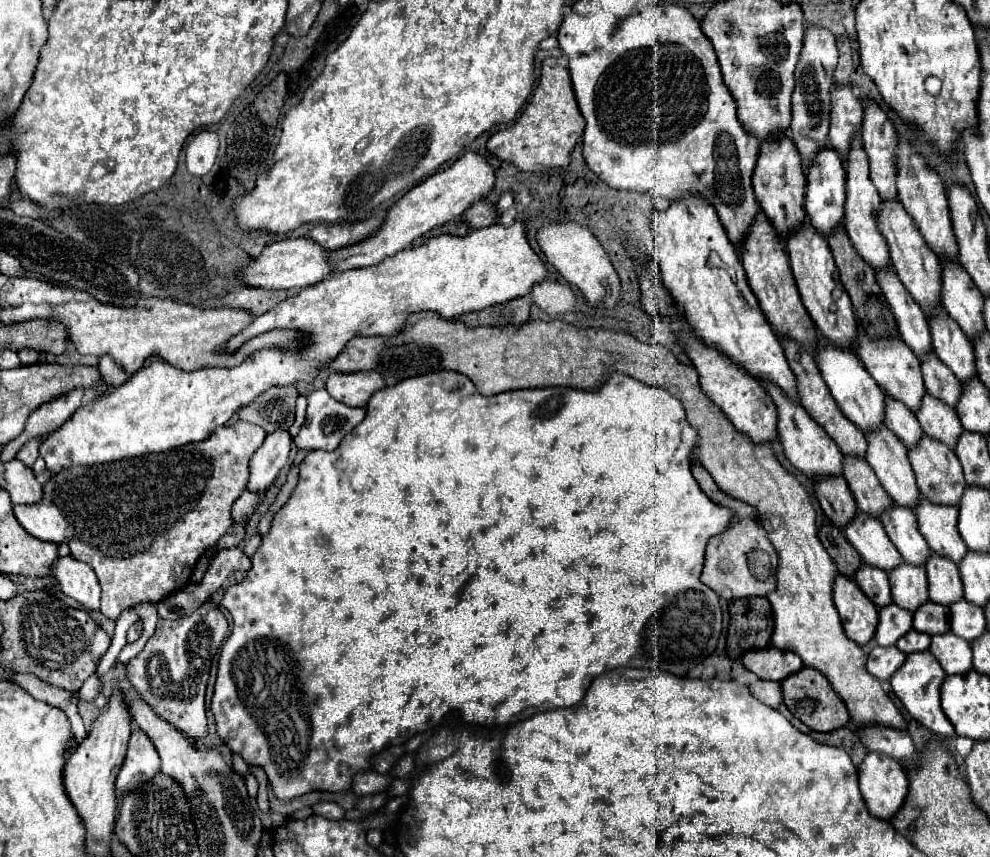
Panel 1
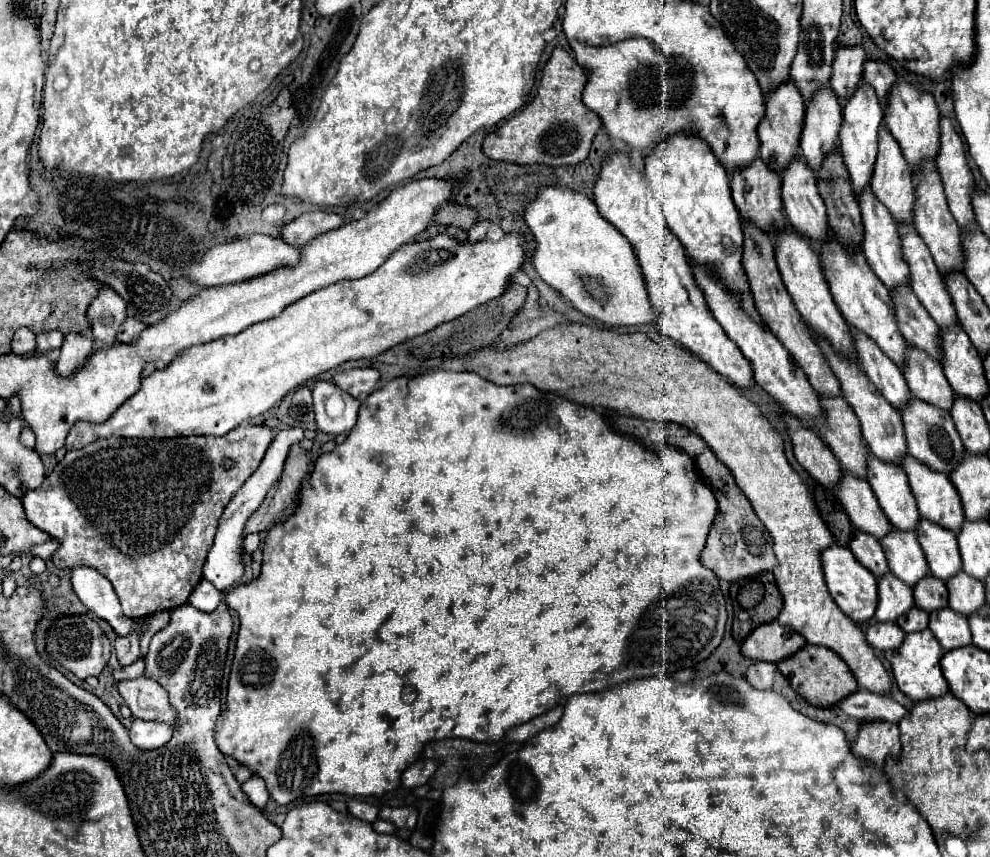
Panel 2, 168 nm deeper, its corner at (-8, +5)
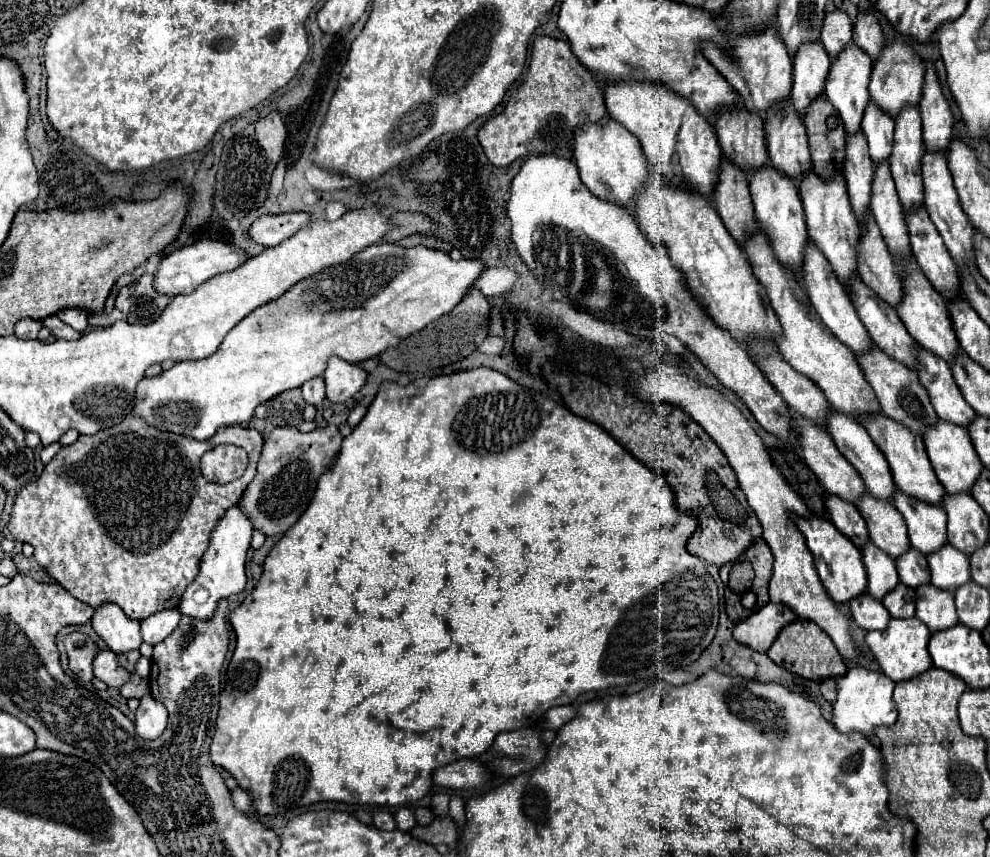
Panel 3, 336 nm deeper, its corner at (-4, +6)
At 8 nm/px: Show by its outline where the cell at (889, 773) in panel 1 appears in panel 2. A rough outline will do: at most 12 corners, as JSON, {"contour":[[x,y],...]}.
{"contour":[[862,721],[850,747],[882,769],[900,755],[900,729],[888,721]]}

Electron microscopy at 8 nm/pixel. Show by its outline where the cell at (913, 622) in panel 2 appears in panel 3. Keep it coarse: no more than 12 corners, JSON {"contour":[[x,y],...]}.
{"contour":[[898,584],[882,604],[892,618],[914,618],[916,592]]}

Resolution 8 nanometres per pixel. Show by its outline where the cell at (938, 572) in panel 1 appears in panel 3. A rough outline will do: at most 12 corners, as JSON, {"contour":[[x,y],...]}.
{"contour":[[894,494],[910,544],[924,556],[946,546],[946,512]]}

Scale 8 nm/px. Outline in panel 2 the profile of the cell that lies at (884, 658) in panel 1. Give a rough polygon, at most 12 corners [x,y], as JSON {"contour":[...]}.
{"contour":[[870,621],[872,647],[898,649],[904,631],[896,623]]}

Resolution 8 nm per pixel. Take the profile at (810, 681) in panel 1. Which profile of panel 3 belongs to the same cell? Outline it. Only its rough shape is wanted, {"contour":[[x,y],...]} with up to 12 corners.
{"contour":[[796,620],[768,656],[800,678],[822,682],[848,670],[830,636]]}

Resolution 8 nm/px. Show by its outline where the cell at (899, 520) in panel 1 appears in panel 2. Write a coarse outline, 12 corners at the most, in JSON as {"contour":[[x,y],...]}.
{"contour":[[868,453],[866,481],[894,527],[920,515],[902,467]]}

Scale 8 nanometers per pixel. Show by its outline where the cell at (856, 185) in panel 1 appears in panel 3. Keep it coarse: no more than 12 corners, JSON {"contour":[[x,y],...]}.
{"contour":[[856,44],[830,66],[826,100],[858,134],[872,60]]}

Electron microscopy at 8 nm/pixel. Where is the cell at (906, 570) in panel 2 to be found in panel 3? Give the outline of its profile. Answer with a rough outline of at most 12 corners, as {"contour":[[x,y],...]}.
{"contour":[[866,494],[858,502],[870,540],[890,558],[910,550],[894,504]]}

